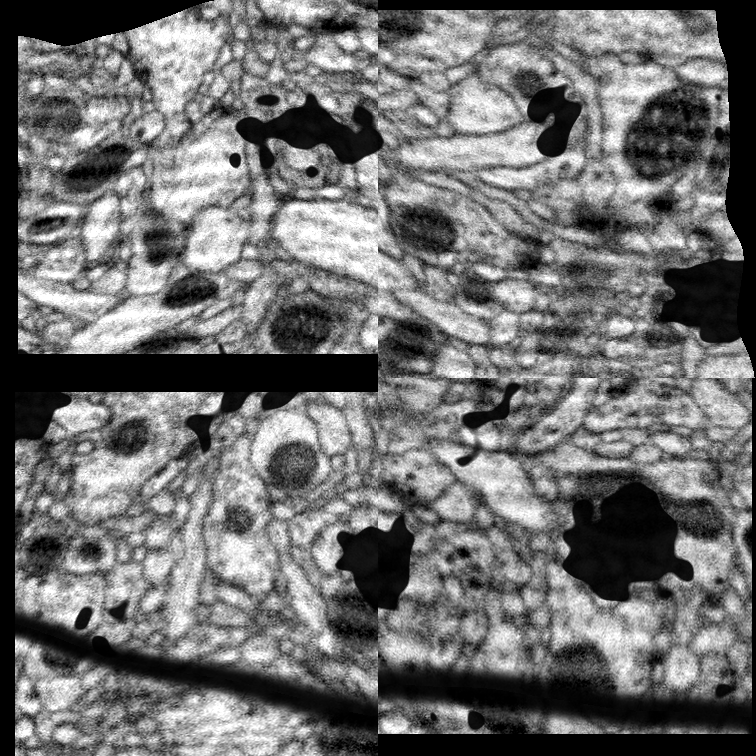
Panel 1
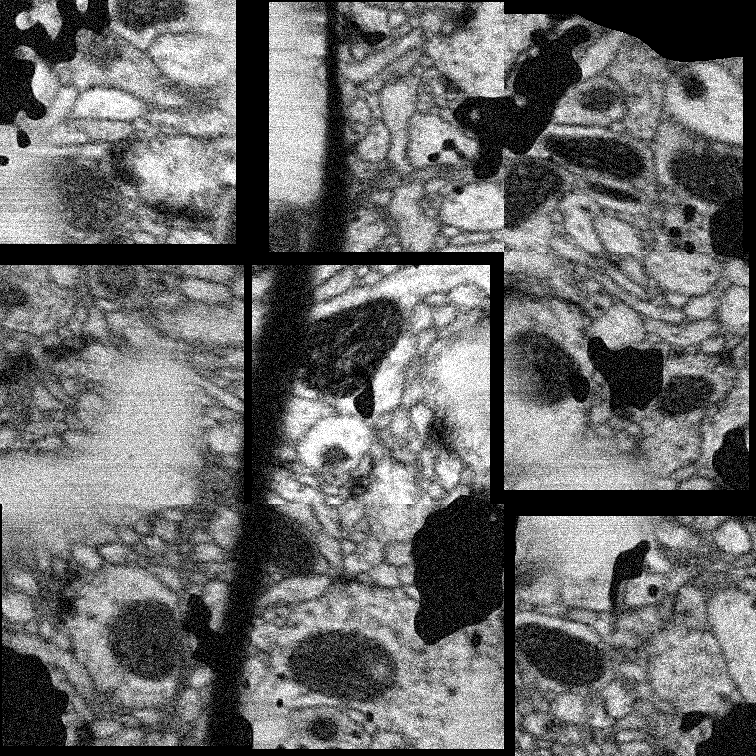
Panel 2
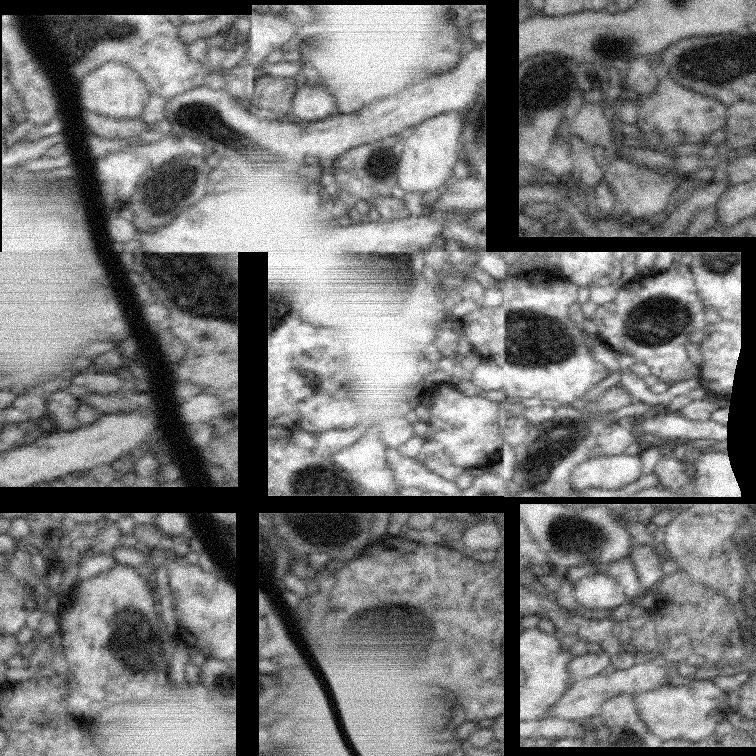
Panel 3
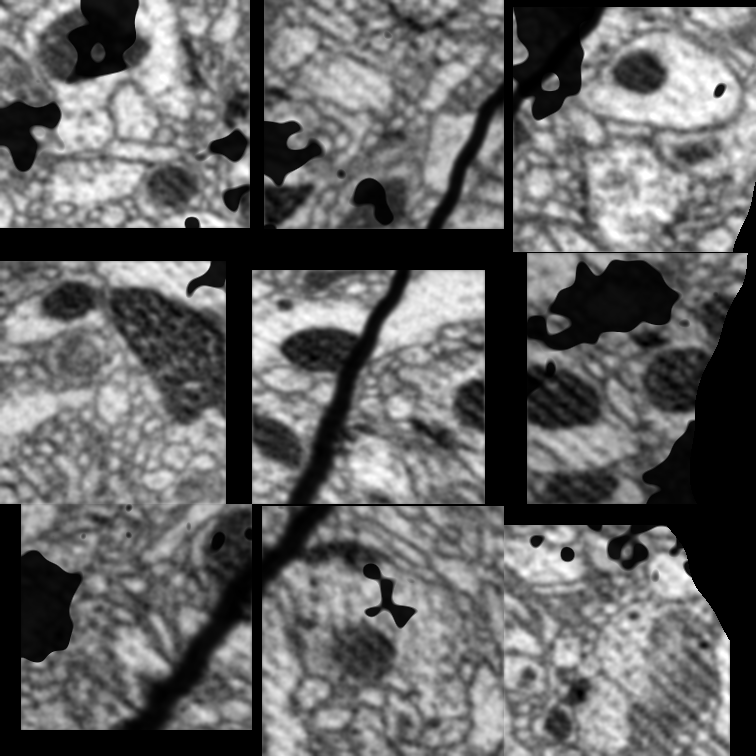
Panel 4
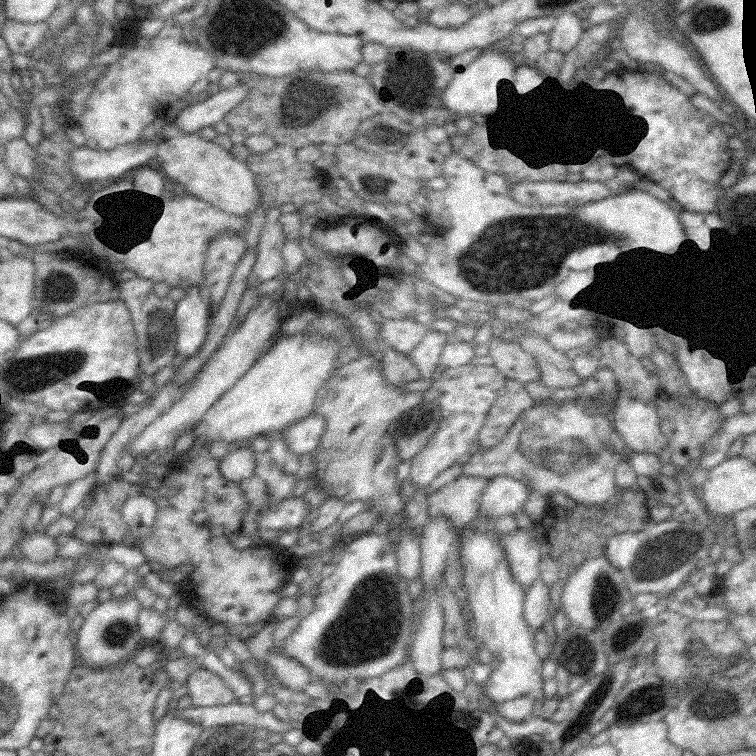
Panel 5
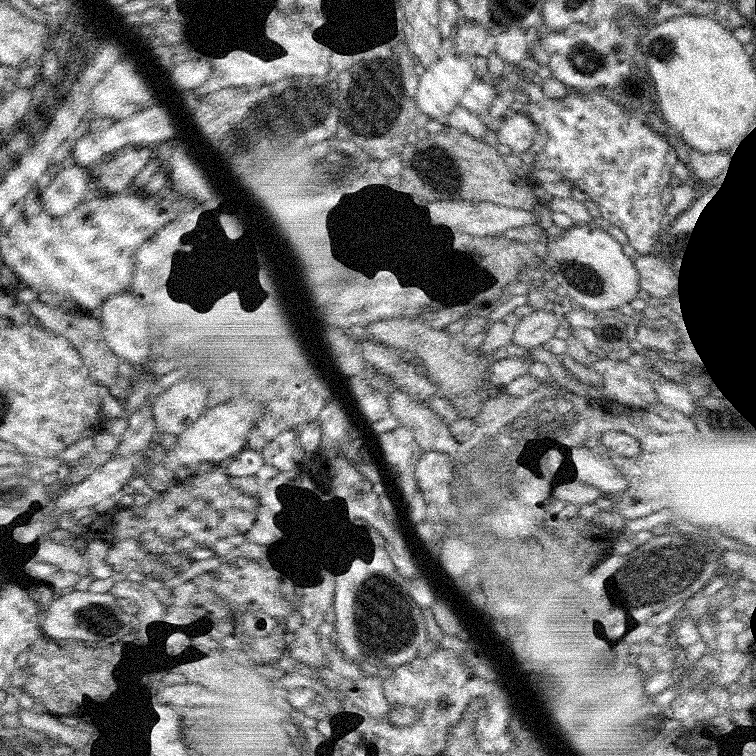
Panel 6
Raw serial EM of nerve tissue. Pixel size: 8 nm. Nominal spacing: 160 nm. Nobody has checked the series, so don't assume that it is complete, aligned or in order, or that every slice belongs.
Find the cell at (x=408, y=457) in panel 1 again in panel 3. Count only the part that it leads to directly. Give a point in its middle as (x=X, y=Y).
(x=203, y=409)

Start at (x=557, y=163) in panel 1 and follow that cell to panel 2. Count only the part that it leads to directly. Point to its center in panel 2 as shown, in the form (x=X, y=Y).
(x=107, y=103)

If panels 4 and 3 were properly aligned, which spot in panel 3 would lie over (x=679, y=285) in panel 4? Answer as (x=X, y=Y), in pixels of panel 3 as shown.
(x=703, y=220)

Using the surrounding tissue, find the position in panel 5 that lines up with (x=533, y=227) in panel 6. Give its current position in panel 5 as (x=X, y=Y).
(x=585, y=206)

